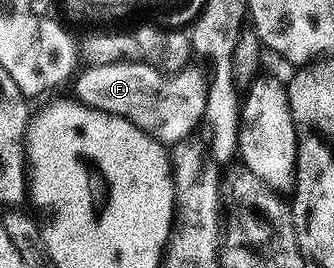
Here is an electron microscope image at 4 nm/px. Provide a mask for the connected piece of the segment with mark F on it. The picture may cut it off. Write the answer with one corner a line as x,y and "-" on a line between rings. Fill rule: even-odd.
123,60
108,65
92,64
75,77
72,87
75,99
83,106
94,107
136,124
165,146
187,139
206,113
207,73
191,64
173,75
166,75
140,60
-
85,70
85,71
84,71

